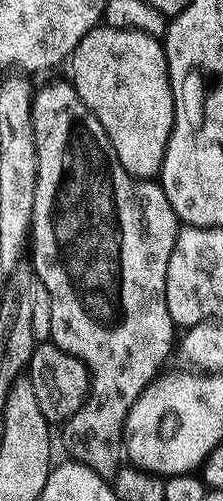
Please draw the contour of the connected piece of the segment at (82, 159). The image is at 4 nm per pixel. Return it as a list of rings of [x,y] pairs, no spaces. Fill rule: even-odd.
[[[70,81],[51,82],[34,91],[32,100],[32,126],[36,142],[36,199],[33,201],[32,222],[29,243],[29,262],[35,265],[34,277],[45,284],[51,294],[51,337],[50,341],[60,346],[66,354],[81,359],[87,365],[87,373],[91,379],[91,389],[87,392],[86,400],[72,418],[62,423],[63,446],[70,457],[97,472],[102,478],[114,479],[116,472],[125,464],[124,426],[127,414],[133,408],[138,396],[157,375],[164,369],[163,361],[172,357],[173,347],[177,342],[177,327],[169,316],[169,304],[165,296],[165,276],[169,268],[169,256],[173,252],[173,244],[177,240],[181,229],[178,216],[173,212],[169,200],[165,196],[163,187],[158,181],[145,178],[134,178],[117,160],[117,152],[97,116],[77,96],[75,87]]]

